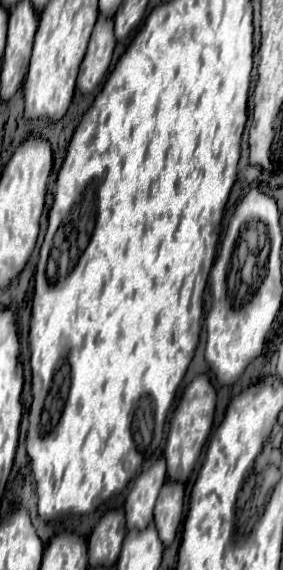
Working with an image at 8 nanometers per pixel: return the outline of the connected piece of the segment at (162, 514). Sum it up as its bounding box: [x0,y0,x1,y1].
[154,480,184,546]

